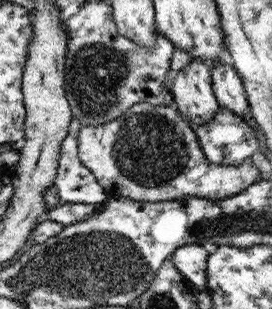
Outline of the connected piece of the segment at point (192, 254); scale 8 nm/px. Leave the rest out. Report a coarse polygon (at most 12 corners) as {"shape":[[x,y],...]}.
{"shape":[[185,244],[169,259],[195,287],[207,290],[209,253]]}

